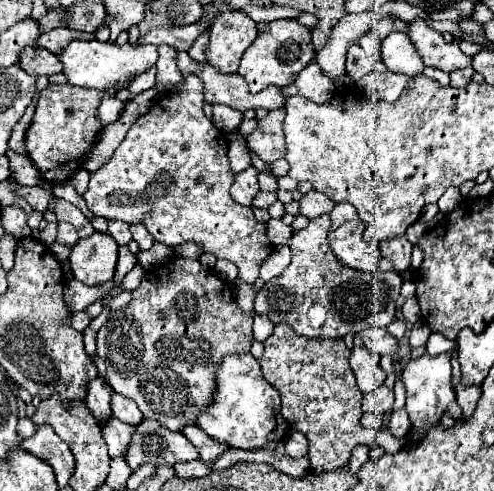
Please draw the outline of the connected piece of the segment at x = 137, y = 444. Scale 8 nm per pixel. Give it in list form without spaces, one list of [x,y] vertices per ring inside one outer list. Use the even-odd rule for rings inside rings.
[[[152,419],[144,421],[148,423],[140,423],[136,427],[136,435],[132,435],[132,447],[128,447],[128,455],[124,455],[130,469],[136,469],[142,463],[172,467],[174,463],[198,459],[198,449],[182,433],[168,431]]]

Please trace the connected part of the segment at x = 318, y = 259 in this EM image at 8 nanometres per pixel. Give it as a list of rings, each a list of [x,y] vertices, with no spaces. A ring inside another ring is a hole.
[[[320,215],[306,229],[296,231],[288,247],[292,261],[282,275],[270,279],[254,299],[258,315],[266,315],[274,325],[288,323],[298,335],[308,339],[340,339],[346,333],[358,335],[374,325],[388,327],[396,319],[396,301],[400,297],[400,273],[364,273],[352,271],[336,261],[328,247],[330,217]],[[296,315],[296,325],[292,325]]]

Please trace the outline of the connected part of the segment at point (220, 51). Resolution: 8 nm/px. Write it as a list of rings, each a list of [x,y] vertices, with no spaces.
[[[220,13],[210,27],[210,43],[206,51],[208,63],[224,73],[236,73],[248,43],[252,43],[256,35],[256,23],[244,13]]]

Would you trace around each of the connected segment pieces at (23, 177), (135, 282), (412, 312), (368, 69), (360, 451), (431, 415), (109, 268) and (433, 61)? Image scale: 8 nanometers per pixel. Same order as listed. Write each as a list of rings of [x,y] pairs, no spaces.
[[[8,151],[6,155],[10,157],[10,169],[14,171],[16,181],[20,181],[22,185],[38,185],[40,183],[40,171],[28,157],[20,157],[12,151]]]
[[[136,265],[136,267],[124,277],[122,287],[124,287],[124,289],[136,289],[136,287],[140,287],[140,283],[142,283],[144,277],[146,277],[146,271],[144,271],[140,265]]]
[[[408,297],[408,299],[406,299],[406,303],[404,303],[404,307],[402,307],[402,315],[404,315],[404,319],[406,319],[408,323],[416,323],[416,321],[418,321],[418,317],[420,317],[420,307],[418,307],[418,303],[416,303],[416,297]]]
[[[366,33],[362,39],[358,39],[354,45],[348,49],[348,73],[350,77],[360,83],[368,75],[374,73],[384,73],[386,67],[380,57],[380,37],[376,33]]]
[[[358,445],[352,449],[352,457],[350,457],[350,471],[358,473],[358,469],[362,469],[362,465],[368,461],[368,447],[366,445]]]
[[[442,353],[438,357],[422,355],[420,359],[408,361],[404,365],[404,371],[402,371],[402,381],[404,381],[404,389],[406,389],[406,413],[412,421],[412,429],[410,429],[410,435],[408,435],[412,441],[422,439],[426,429],[440,423],[440,419],[444,415],[460,419],[462,411],[456,403],[456,393],[454,393],[454,387],[452,387],[450,353]]]
[[[94,233],[88,239],[80,239],[72,251],[70,251],[70,265],[74,271],[74,277],[90,287],[100,287],[104,283],[108,283],[114,277],[114,269],[116,269],[116,257],[118,257],[118,243],[110,237],[110,235],[102,235],[102,233]]]
[[[418,19],[410,25],[408,37],[416,45],[420,57],[427,67],[435,67],[447,73],[462,69],[462,67],[472,67],[470,55],[462,53],[459,45],[452,45],[444,41],[444,37],[438,31],[434,31],[432,27],[428,27],[422,19]]]

